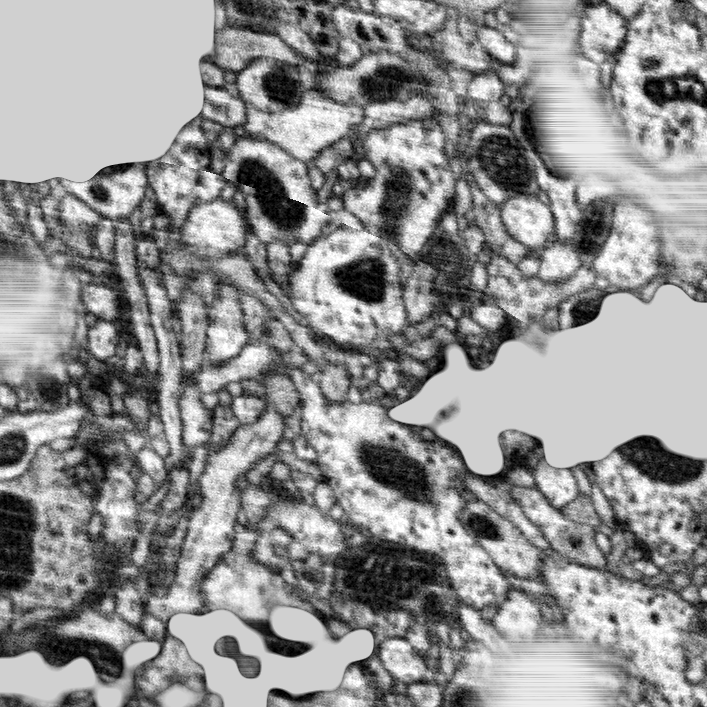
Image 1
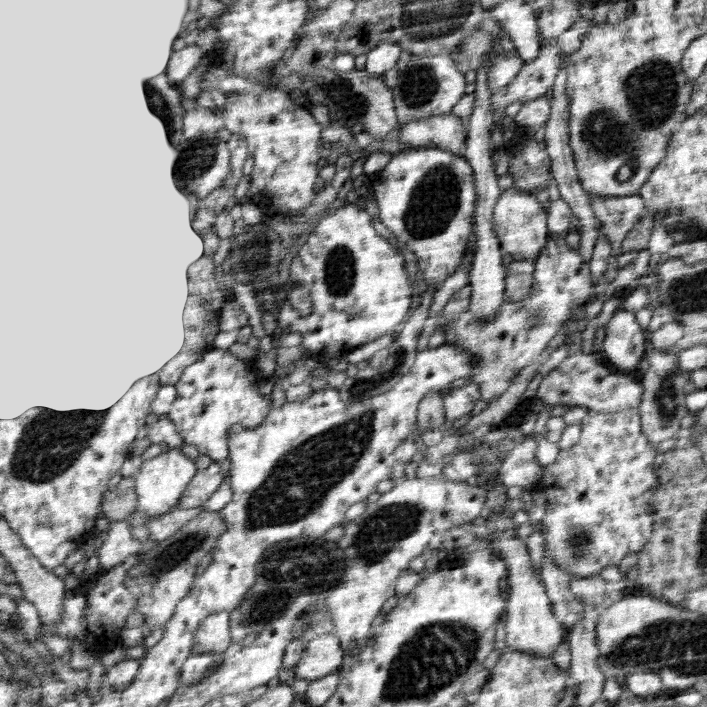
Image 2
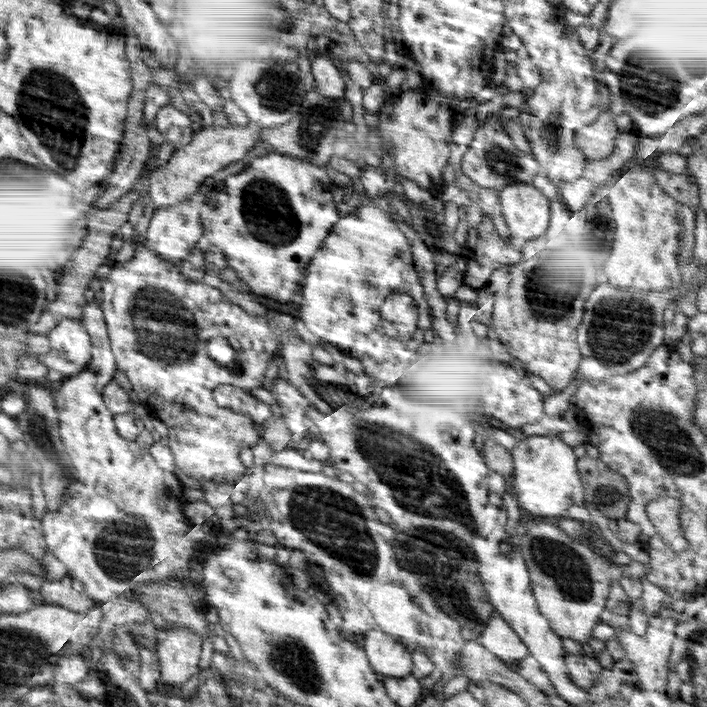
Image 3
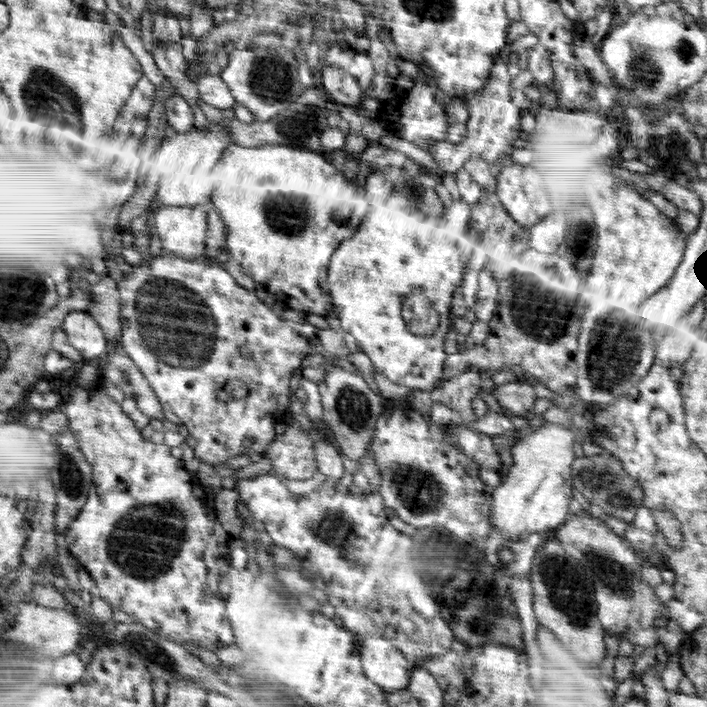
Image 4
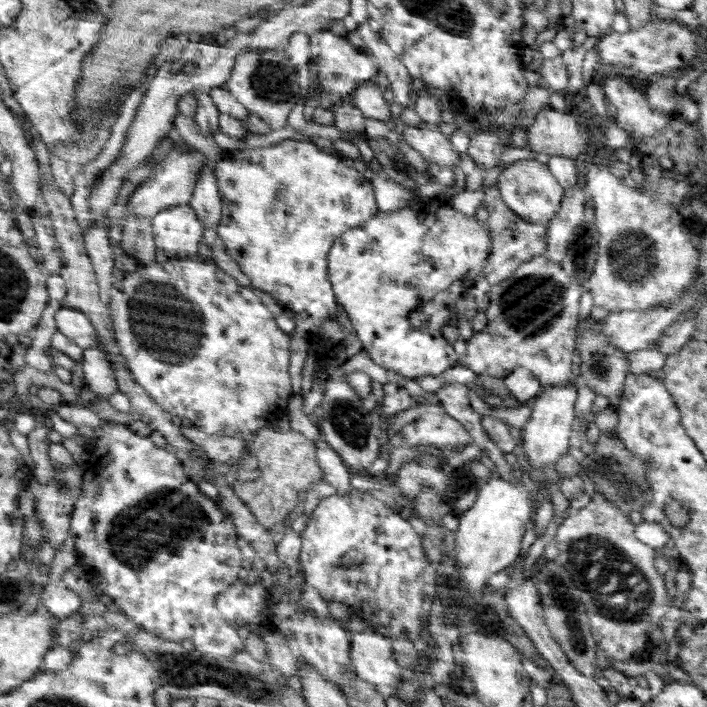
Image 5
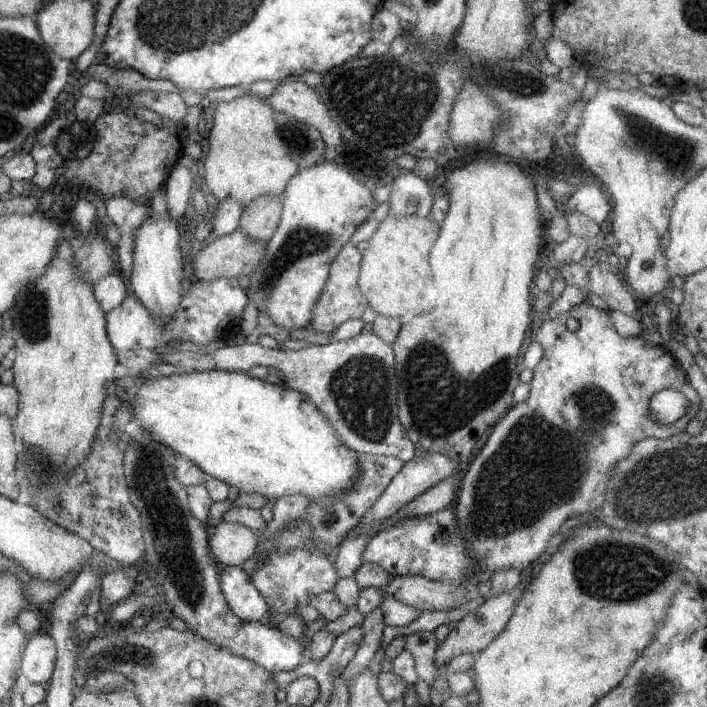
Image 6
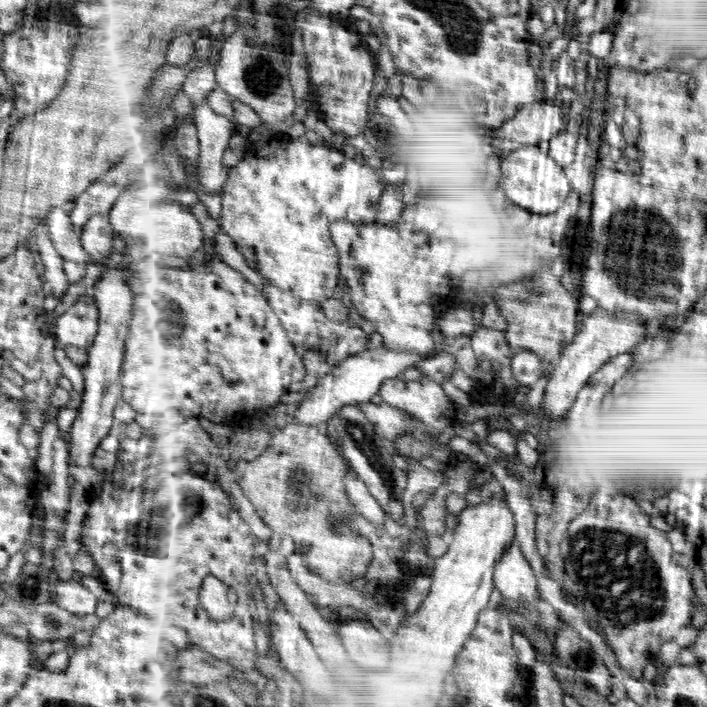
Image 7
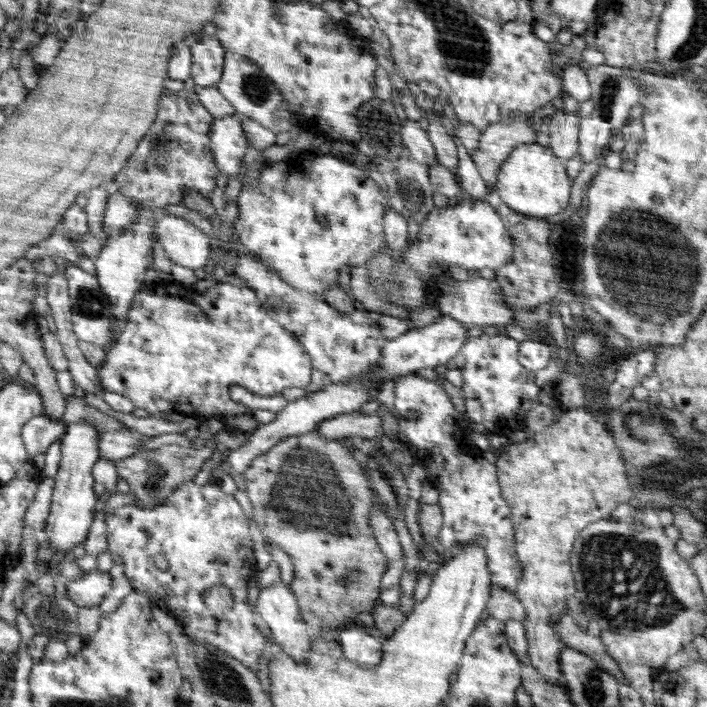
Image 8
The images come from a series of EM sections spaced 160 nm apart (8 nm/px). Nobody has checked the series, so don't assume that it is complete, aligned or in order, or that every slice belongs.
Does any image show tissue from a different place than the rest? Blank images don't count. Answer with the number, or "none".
6

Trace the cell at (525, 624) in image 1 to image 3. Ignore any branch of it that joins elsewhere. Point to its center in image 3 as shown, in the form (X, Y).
(497, 637)

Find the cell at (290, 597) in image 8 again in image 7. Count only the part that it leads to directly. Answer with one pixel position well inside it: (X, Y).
(298, 655)

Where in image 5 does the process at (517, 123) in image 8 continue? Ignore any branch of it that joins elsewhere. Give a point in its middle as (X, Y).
(557, 134)

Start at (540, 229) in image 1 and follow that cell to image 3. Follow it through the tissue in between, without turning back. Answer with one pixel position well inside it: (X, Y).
(526, 210)

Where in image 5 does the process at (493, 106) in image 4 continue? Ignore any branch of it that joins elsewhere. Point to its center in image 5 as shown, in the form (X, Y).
(434, 145)

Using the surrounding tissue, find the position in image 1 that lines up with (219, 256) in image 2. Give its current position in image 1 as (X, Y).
(478, 251)

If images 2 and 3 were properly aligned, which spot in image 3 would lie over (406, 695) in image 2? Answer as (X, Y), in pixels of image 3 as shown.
(307, 689)

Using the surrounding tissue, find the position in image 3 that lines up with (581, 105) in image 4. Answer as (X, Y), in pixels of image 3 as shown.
(581, 113)

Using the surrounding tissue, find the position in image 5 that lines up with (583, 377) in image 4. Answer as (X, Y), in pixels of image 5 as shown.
(576, 375)

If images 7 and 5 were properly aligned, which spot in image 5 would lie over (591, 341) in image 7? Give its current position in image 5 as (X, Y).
(591, 347)

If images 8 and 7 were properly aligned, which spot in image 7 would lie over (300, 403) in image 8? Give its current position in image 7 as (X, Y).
(300, 397)

